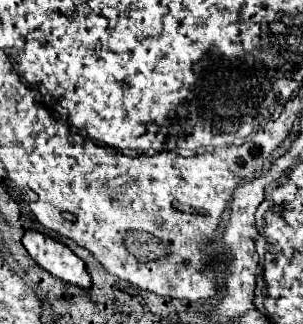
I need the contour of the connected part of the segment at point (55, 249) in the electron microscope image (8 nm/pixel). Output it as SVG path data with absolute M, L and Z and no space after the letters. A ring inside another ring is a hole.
M29 229L23 235L23 247L33 257L33 261L39 263L53 277L59 277L79 287L89 287L91 279L85 269L85 263L67 245Z

